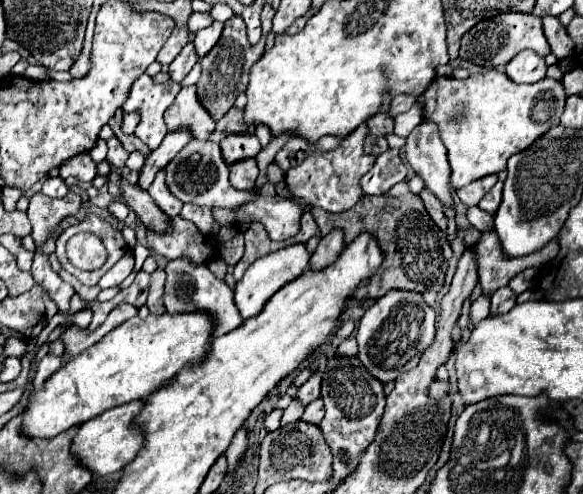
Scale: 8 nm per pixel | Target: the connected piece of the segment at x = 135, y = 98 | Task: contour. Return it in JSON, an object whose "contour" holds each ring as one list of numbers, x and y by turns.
{"contour":[[142,74,130,87,128,99,122,111,140,111,140,123,134,131,151,151,159,147,168,133,164,112,174,102,180,85,166,81,164,85,154,85,152,77]]}

